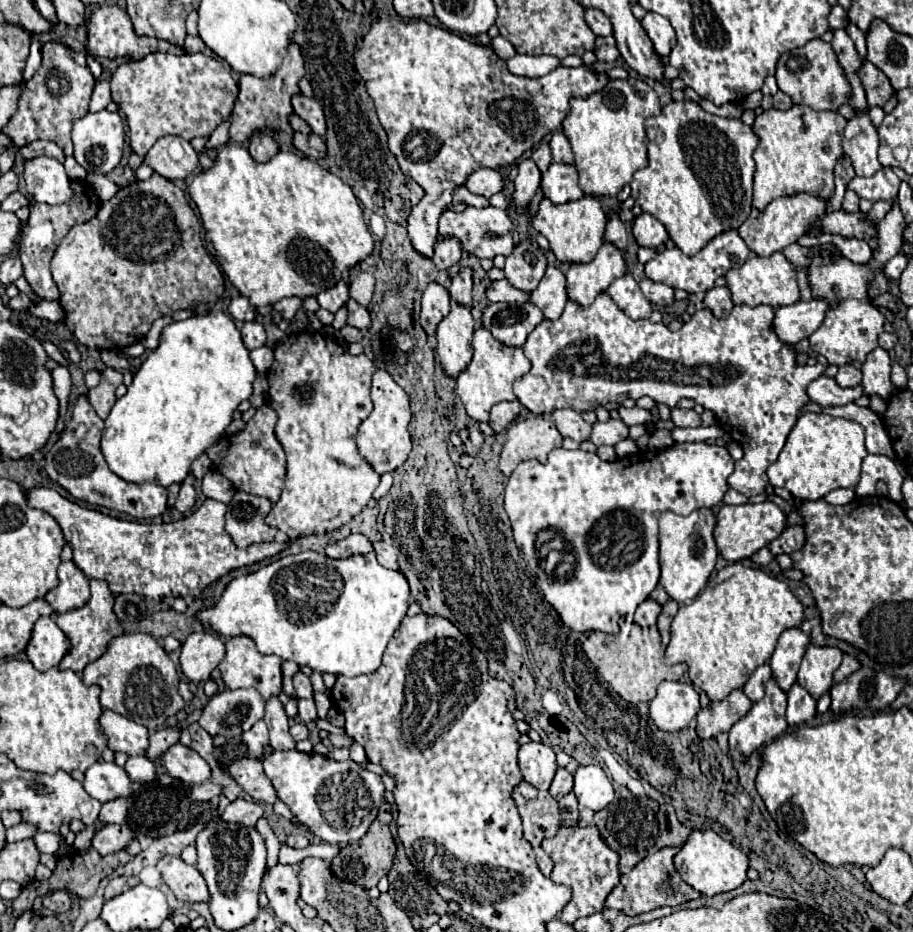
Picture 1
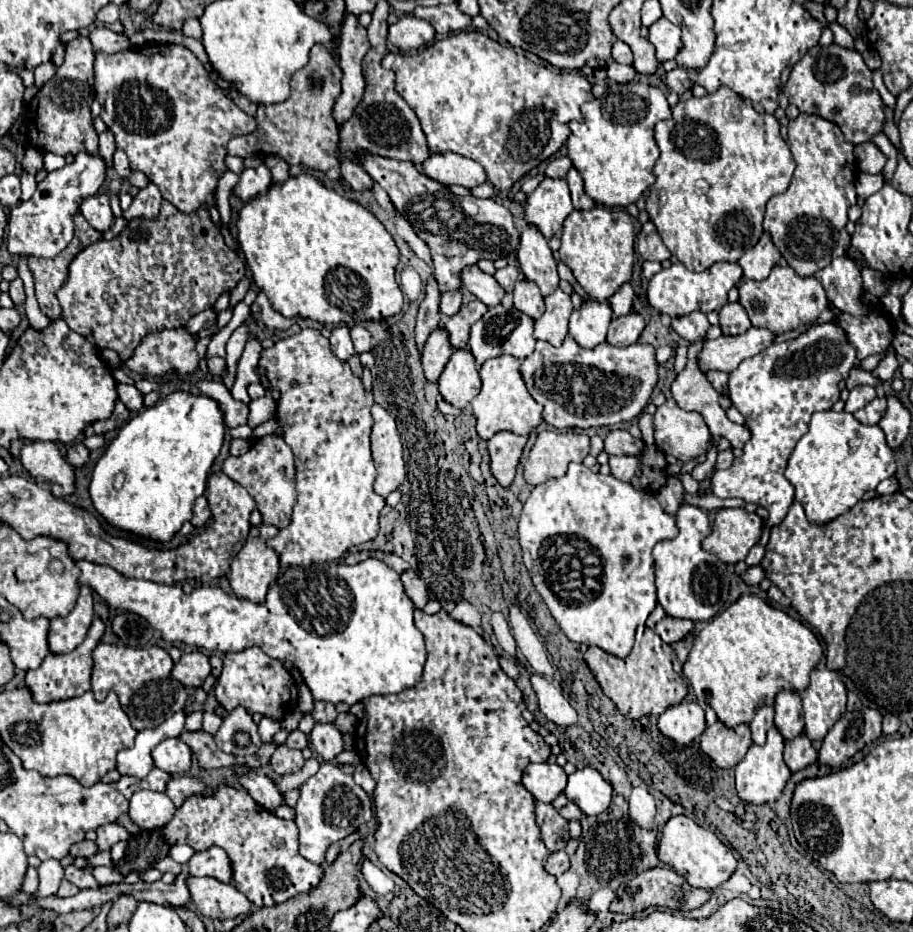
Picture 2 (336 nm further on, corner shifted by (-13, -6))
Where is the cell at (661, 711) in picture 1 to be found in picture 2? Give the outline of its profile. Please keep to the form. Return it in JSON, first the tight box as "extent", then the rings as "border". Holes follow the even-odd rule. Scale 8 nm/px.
{"extent":[658,702,706,744],"border":[[[680,702],[668,706],[668,710],[658,718],[658,730],[680,744],[690,744],[706,728],[704,710],[696,702]]]}

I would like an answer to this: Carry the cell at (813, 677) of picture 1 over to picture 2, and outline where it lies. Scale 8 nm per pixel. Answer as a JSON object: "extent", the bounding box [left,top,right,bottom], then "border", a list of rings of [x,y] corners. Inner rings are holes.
{"extent":[802,668,846,740],"border":[[[814,668],[810,686],[802,692],[806,734],[812,740],[822,740],[834,722],[846,714],[846,686],[832,670]],[[834,710],[834,718],[830,716]]]}

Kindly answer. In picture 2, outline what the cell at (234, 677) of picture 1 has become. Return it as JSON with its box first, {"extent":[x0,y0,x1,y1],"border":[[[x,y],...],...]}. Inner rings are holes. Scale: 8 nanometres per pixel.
{"extent":[214,646,298,720],"border":[[[258,646],[246,648],[242,652],[230,652],[224,656],[224,670],[214,686],[216,700],[226,708],[234,710],[236,706],[244,706],[250,714],[260,712],[262,716],[282,720],[286,712],[296,710],[298,704],[298,690],[294,678],[284,668],[280,660],[270,658]]]}

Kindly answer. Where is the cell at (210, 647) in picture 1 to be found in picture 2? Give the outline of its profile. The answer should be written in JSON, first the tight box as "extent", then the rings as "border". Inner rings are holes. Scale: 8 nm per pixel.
{"extent":[172,650,210,688],"border":[[[198,650],[190,654],[182,654],[180,662],[172,670],[172,676],[180,680],[184,686],[200,688],[204,680],[210,676],[210,658]]]}

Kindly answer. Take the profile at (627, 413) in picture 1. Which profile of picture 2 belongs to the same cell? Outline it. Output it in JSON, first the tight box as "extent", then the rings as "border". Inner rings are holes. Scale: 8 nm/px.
{"extent":[654,398,710,462],"border":[[[668,398],[654,414],[654,440],[664,454],[688,462],[708,450],[710,432],[698,412],[686,412]]]}

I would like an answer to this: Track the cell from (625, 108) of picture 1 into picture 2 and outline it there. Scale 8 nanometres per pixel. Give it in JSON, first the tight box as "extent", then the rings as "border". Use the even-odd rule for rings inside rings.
{"extent":[568,82,672,206],"border":[[[608,82],[608,92],[582,104],[582,122],[570,122],[568,156],[584,178],[586,194],[604,206],[628,206],[654,184],[654,164],[660,150],[654,140],[654,124],[672,116],[660,88],[640,82]]]}

